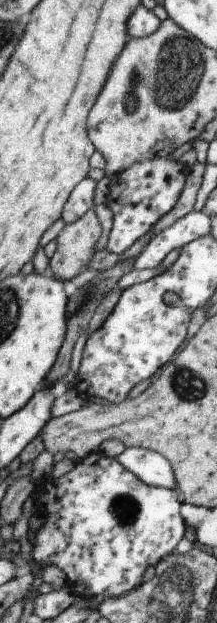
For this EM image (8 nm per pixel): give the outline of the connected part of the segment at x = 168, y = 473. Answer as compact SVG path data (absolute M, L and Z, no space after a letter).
M124 448L115 458L126 471L146 485L160 485L166 489L174 487L172 469L158 453L152 453L146 448Z

